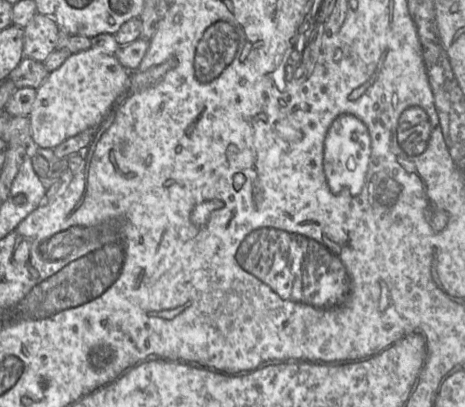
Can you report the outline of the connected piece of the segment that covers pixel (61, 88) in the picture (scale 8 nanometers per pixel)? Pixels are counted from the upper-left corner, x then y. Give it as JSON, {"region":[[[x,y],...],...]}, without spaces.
{"region":[[[91,47],[70,54],[36,89],[36,98],[28,115],[34,146],[53,149],[87,128],[100,126],[116,99],[128,89],[129,80],[130,71],[112,54]]]}

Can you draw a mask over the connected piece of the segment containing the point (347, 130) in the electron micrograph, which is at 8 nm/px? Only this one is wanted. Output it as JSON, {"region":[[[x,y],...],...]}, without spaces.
{"region":[[[341,115],[330,125],[324,141],[323,164],[332,193],[357,195],[363,191],[371,155],[371,138],[367,126],[352,115]]]}

